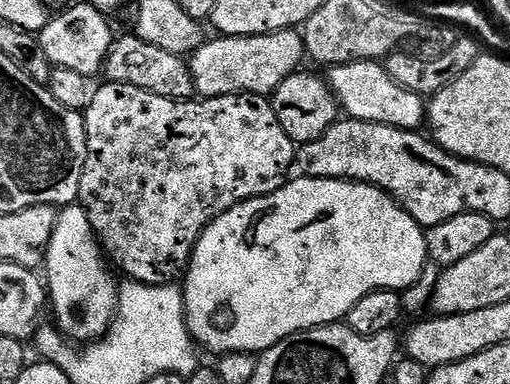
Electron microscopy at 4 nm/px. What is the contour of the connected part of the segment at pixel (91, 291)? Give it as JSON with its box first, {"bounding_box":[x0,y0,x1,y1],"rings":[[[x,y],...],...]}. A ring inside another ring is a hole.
{"bounding_box":[45,203,119,343],"rings":[[[76,203],[58,210],[55,230],[47,244],[45,269],[46,265],[45,289],[59,332],[72,343],[98,341],[115,317],[119,290],[117,281],[111,278],[112,270],[105,260],[101,242],[82,205]]]}

